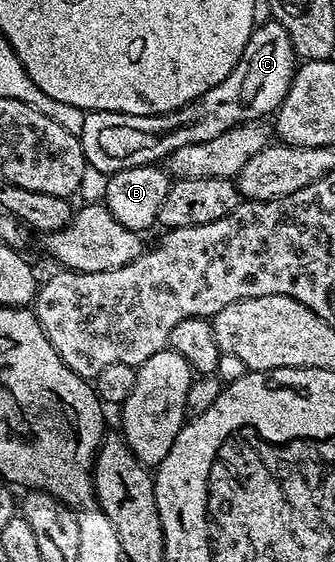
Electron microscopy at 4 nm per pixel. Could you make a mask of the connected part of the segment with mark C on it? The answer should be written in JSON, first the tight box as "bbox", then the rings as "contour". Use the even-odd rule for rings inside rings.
{"bbox":[78,19,298,175],"contour":[[[268,19],[266,23],[257,24],[253,29],[242,55],[236,66],[210,91],[206,91],[198,99],[194,99],[181,109],[173,113],[166,113],[158,117],[143,117],[142,115],[126,115],[114,111],[92,111],[87,114],[84,126],[78,129],[80,146],[84,152],[85,162],[92,165],[103,175],[111,175],[118,171],[126,171],[143,165],[154,165],[163,162],[174,151],[178,151],[187,145],[194,143],[206,143],[210,139],[218,139],[231,129],[237,129],[239,125],[251,125],[263,122],[263,117],[271,118],[280,108],[280,104],[286,99],[286,95],[292,86],[292,80],[296,77],[298,58],[294,51],[294,43],[282,27],[282,23]]]}

